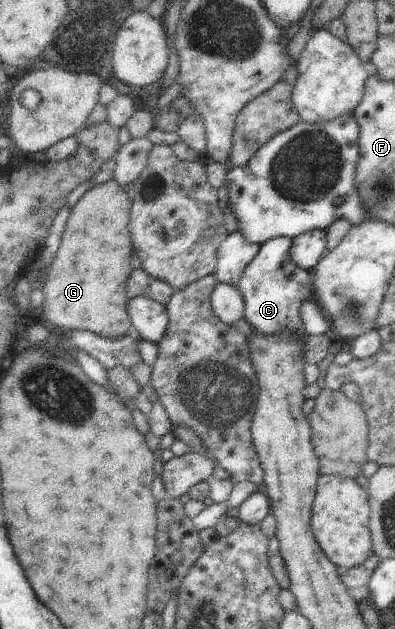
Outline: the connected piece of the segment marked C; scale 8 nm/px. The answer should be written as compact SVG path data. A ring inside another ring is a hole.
M280 236L260 246L260 251L243 271L237 287L245 301L244 318L254 330L266 335L294 334L306 341L300 306L313 298L311 272L301 268L291 258L293 239Z

